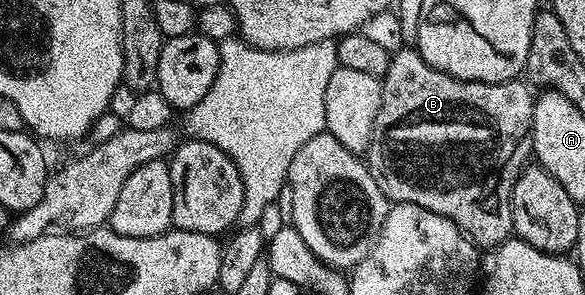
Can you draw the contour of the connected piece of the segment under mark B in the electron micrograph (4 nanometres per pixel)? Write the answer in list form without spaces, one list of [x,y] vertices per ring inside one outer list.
[[[403,47],[393,54],[390,58],[390,66],[386,72],[386,76],[381,78],[382,82],[382,102],[380,103],[380,111],[376,115],[376,123],[374,124],[374,130],[372,131],[372,139],[370,140],[370,146],[366,148],[364,154],[364,160],[367,165],[370,166],[376,183],[380,187],[380,191],[384,191],[387,202],[397,203],[399,201],[407,201],[412,203],[416,207],[424,207],[428,211],[436,211],[436,215],[444,215],[446,219],[452,219],[452,223],[456,223],[456,227],[460,227],[462,232],[479,247],[495,247],[501,244],[502,241],[506,241],[512,237],[514,233],[514,220],[512,219],[512,191],[514,190],[514,184],[519,175],[522,174],[522,170],[526,168],[528,162],[532,157],[532,142],[530,139],[530,132],[532,131],[532,111],[534,110],[534,98],[535,94],[530,93],[531,86],[527,84],[525,80],[515,79],[513,81],[501,81],[500,83],[480,83],[479,81],[461,81],[456,79],[452,75],[448,75],[444,71],[436,71],[428,63],[424,63],[424,59],[418,54],[417,48]]]

